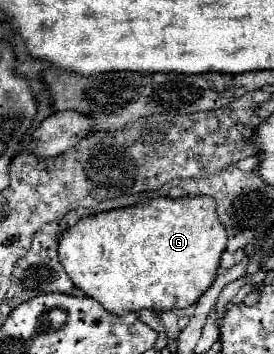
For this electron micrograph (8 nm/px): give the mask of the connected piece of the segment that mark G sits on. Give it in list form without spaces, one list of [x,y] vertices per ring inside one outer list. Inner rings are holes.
[[[199,195],[199,197],[181,197],[181,199],[169,199],[169,197],[157,197],[151,199],[149,205],[133,205],[133,207],[123,207],[123,209],[113,209],[109,213],[97,213],[95,217],[85,217],[81,221],[77,221],[73,227],[69,227],[61,239],[59,239],[59,261],[65,267],[67,275],[71,277],[71,281],[75,283],[77,289],[81,289],[87,297],[93,297],[95,301],[99,301],[107,311],[117,313],[117,315],[125,315],[129,311],[139,313],[141,309],[151,309],[157,313],[163,311],[175,311],[175,309],[187,309],[191,305],[197,303],[197,299],[211,287],[211,283],[217,277],[219,271],[219,263],[221,263],[221,253],[227,247],[227,229],[221,225],[219,217],[217,217],[217,209],[215,209],[215,199],[207,197],[207,195]]]

